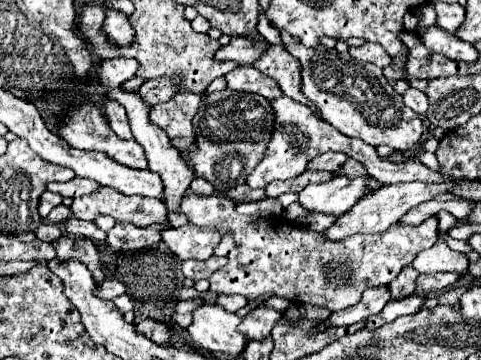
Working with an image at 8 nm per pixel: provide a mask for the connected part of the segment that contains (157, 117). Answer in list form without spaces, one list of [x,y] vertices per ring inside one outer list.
[[[181,91],[167,103],[161,103],[149,111],[149,119],[153,119],[153,123],[157,123],[157,127],[169,135],[173,147],[181,153],[195,151],[195,133],[191,119],[197,113],[199,103],[201,95]]]

